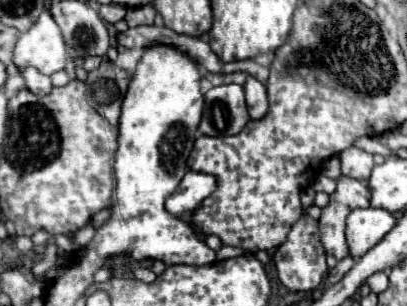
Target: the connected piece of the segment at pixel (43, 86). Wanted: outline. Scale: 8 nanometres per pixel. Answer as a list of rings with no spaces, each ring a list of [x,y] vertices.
[[[25,68],[25,72],[21,72],[21,74],[25,78],[25,86],[35,94],[47,94],[53,88],[51,78],[37,72],[37,68]]]

